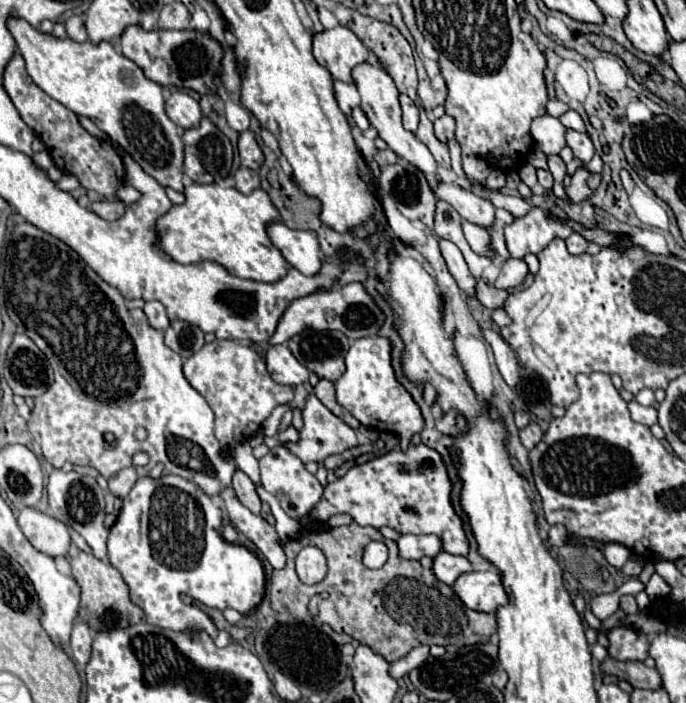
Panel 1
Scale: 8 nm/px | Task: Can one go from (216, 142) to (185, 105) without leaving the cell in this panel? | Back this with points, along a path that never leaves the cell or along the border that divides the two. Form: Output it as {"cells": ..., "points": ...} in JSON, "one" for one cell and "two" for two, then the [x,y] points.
{"cells":"two","points":[[182,131],[193,127],[198,127],[198,124],[200,124],[201,119],[204,116]]}

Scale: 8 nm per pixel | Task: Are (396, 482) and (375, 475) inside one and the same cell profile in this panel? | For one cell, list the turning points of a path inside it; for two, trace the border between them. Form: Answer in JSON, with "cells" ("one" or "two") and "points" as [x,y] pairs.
{"cells":"one","points":[[386,475]]}

